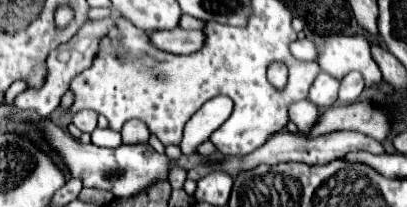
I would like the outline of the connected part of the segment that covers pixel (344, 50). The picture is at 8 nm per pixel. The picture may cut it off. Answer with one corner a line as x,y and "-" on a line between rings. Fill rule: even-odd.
329,35
319,49
321,71
343,79
349,71
361,71
367,87
381,81
381,71
369,53
369,41
363,35

